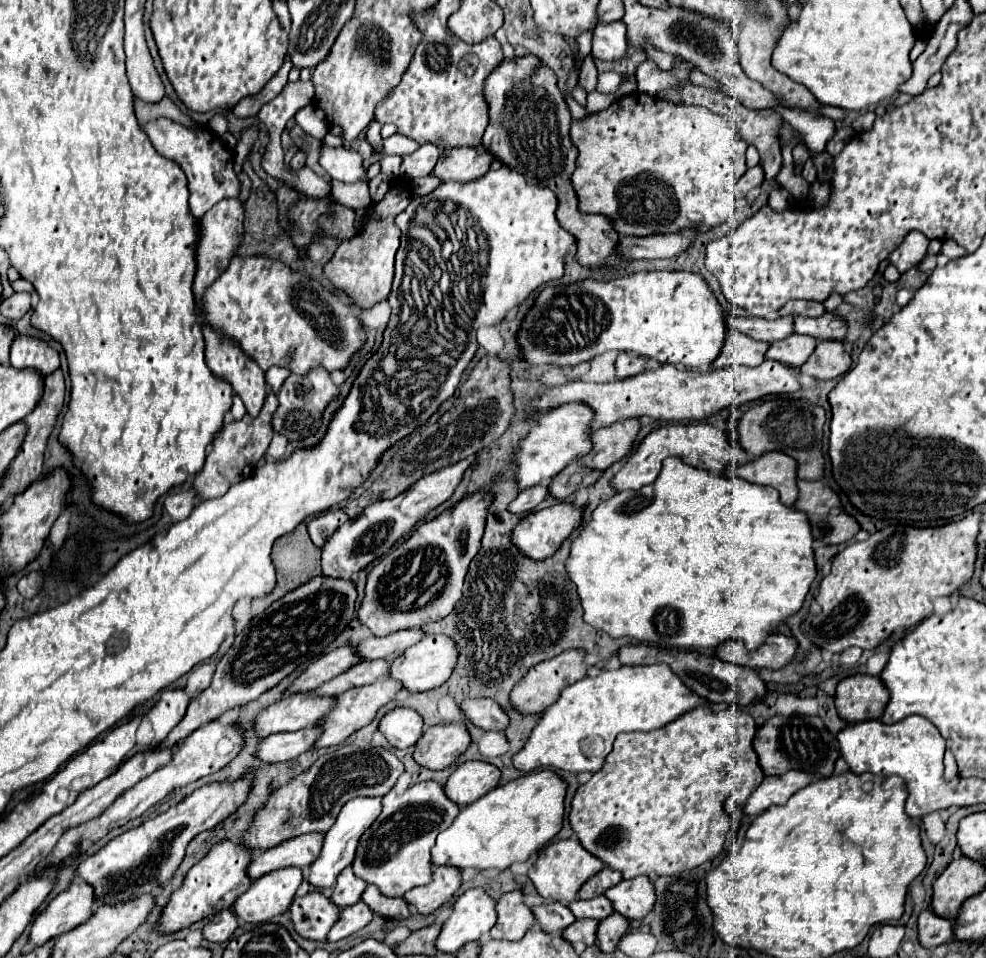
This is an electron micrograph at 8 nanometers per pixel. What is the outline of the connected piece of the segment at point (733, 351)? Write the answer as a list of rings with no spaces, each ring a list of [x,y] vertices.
[[[731,332],[721,348],[721,354],[715,358],[711,368],[725,368],[725,366],[759,366],[765,360],[767,352],[765,342],[755,342],[743,334]]]

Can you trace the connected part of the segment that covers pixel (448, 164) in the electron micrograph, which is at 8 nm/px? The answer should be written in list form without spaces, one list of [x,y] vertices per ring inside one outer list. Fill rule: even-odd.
[[[455,148],[441,154],[433,174],[441,180],[471,182],[487,174],[491,162],[493,156],[485,148]]]

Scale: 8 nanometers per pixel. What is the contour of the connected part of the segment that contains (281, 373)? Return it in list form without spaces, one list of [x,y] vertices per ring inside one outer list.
[[[271,368],[271,370],[267,370],[267,374],[265,374],[265,380],[267,380],[267,384],[269,384],[269,388],[277,394],[277,390],[281,388],[281,384],[283,384],[283,380],[287,378],[289,374],[287,374],[287,370],[279,370],[279,368]]]

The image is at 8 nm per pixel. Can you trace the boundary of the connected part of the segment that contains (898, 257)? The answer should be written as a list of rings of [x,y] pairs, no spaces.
[[[907,234],[903,246],[899,246],[895,254],[891,254],[889,262],[895,264],[897,270],[903,274],[915,268],[927,256],[927,248],[929,248],[929,240],[923,234]]]

